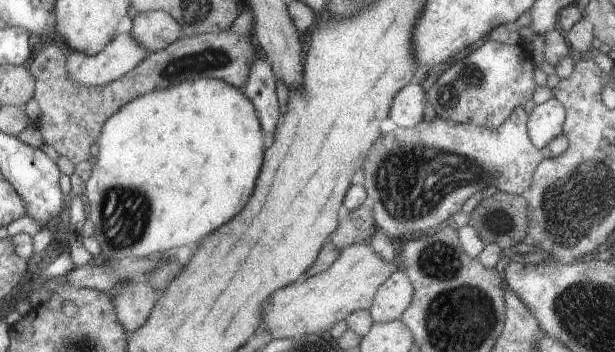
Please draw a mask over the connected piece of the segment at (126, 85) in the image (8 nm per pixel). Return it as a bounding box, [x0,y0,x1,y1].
[27,31,256,165]

